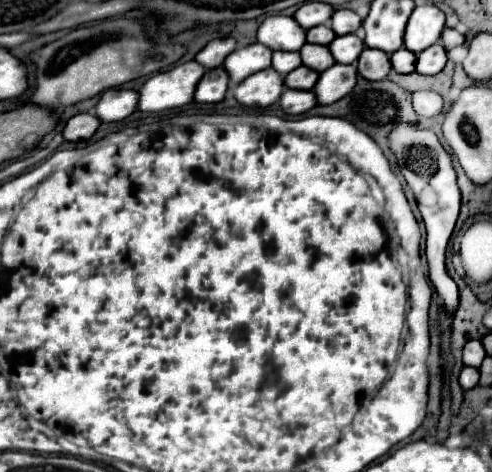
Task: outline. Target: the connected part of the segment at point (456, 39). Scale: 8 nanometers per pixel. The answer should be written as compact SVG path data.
M445 28L445 32L441 34L441 38L443 38L443 44L445 44L447 50L451 50L455 46L461 46L465 42L465 36L461 32L453 30L453 28Z

